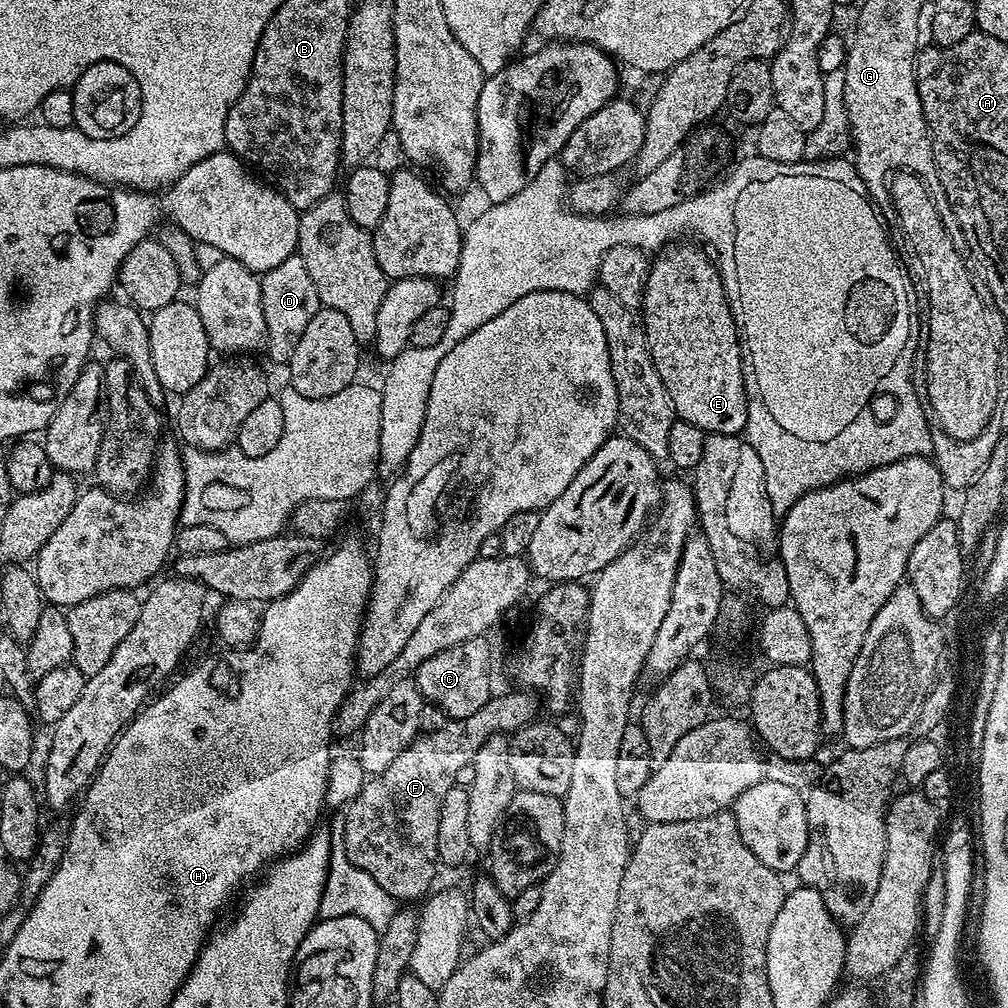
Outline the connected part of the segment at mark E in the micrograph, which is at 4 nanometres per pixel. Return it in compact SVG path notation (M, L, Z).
M678 242L663 249L651 261L644 290L642 325L648 339L653 366L662 380L673 413L698 426L705 434L734 436L743 433L747 422L748 397L744 382L742 336L732 317L724 283L713 259L690 242Z

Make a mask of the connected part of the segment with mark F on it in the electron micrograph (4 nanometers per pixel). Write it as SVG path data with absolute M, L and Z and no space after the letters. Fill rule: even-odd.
M528 692L493 695L486 706L470 714L470 718L449 720L446 726L442 726L442 730L417 736L410 746L406 746L406 750L402 750L402 754L398 754L398 758L394 758L391 766L386 766L386 770L382 770L378 776L365 779L363 790L347 805L348 813L342 816L346 858L350 858L354 866L366 870L366 874L370 874L370 878L374 878L374 882L378 882L378 886L382 886L382 890L386 890L386 894L390 894L393 900L419 901L433 891L432 879L438 869L438 814L442 814L442 801L456 787L458 770L472 763L474 754L482 750L486 738L499 732L515 734L524 725L533 723L536 704L538 708L537 697L533 696Z

